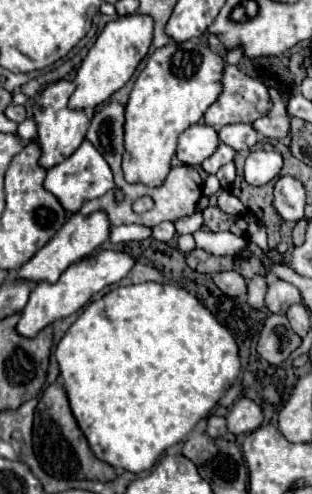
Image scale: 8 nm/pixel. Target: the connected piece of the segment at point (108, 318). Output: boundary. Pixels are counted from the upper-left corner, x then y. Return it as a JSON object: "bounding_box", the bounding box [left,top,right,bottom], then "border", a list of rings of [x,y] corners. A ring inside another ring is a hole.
{"bounding_box":[56,282,240,472],"border":[[[158,282],[120,286],[86,306],[58,342],[56,360],[70,408],[92,452],[128,472],[150,470],[166,448],[184,440],[196,422],[208,416],[240,374],[238,344],[228,328],[192,292]]]}

